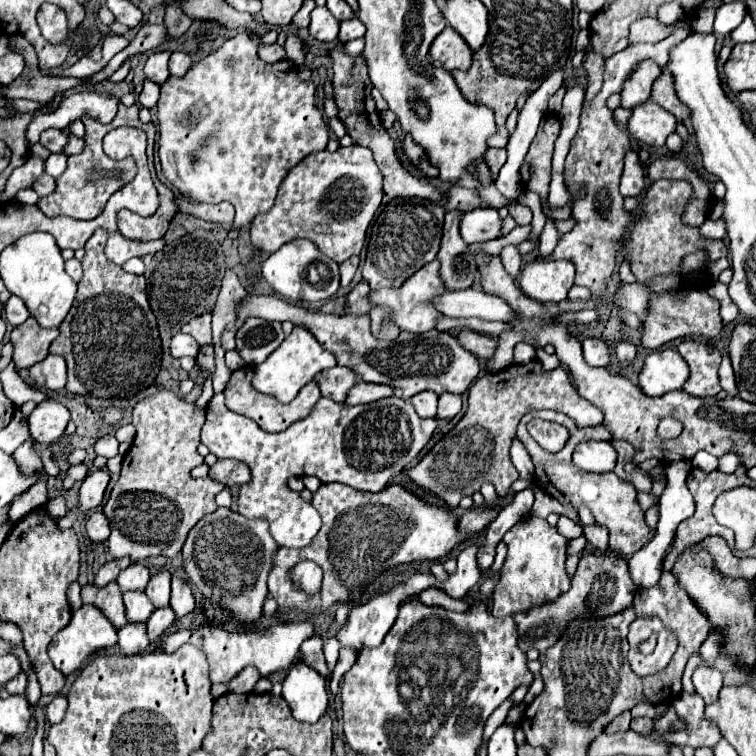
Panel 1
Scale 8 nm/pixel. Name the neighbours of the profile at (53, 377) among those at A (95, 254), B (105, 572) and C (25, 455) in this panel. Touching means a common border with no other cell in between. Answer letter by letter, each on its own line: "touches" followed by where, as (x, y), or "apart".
A: touches (65, 364)
B: apart
C: apart

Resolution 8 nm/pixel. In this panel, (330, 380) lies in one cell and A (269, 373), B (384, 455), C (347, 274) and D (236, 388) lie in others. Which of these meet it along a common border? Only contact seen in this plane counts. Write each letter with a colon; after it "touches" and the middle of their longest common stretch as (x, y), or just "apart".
A: touches (324, 370)
B: touches (332, 399)
C: apart
D: touches (318, 388)

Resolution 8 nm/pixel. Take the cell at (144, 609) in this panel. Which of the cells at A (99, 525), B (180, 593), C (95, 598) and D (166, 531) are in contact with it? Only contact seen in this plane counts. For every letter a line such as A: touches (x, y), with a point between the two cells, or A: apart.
A: apart
B: apart
C: touches (124, 607)
D: apart

